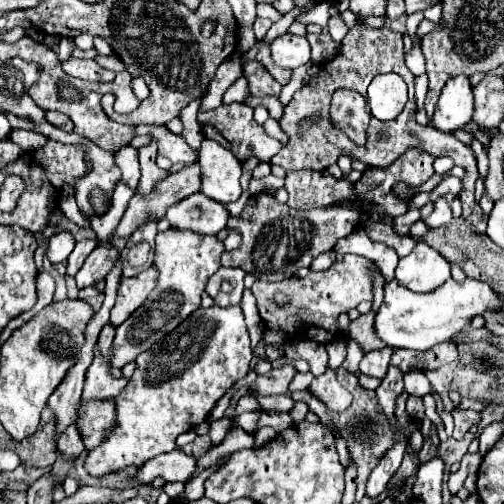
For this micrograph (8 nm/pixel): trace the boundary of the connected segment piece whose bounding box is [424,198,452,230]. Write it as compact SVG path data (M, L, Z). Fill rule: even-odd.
M438 198L434 212L432 212L424 222L426 222L426 226L428 226L430 230L434 230L434 228L440 228L440 226L448 224L450 220L452 220L452 210L450 210L448 202L446 202L444 198Z

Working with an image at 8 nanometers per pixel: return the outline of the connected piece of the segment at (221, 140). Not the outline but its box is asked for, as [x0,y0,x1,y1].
[198,104,282,162]

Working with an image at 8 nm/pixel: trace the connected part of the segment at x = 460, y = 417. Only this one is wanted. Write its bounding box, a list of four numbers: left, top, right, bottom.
[452,410,480,438]

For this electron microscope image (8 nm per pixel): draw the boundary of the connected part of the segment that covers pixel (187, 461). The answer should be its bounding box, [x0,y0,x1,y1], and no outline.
[134,450,196,486]

